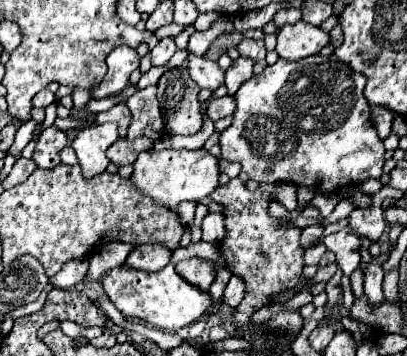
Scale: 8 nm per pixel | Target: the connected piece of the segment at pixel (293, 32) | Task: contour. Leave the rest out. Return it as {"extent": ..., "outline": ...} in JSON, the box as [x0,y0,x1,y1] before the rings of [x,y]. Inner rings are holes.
{"extent":[277,21,329,61],"outline":[[[297,21],[293,25],[283,25],[277,31],[277,53],[287,61],[299,61],[303,57],[319,53],[329,43],[329,35],[321,27]]]}

